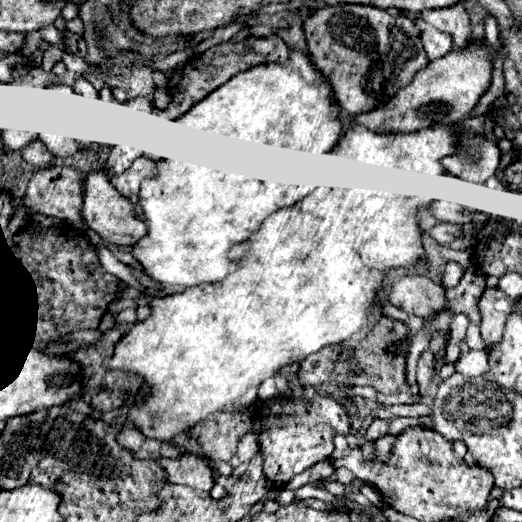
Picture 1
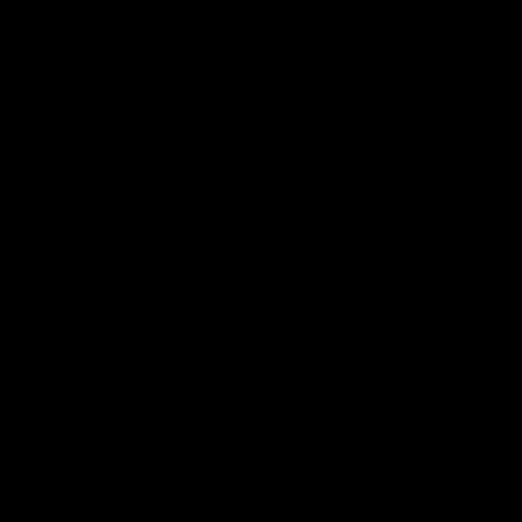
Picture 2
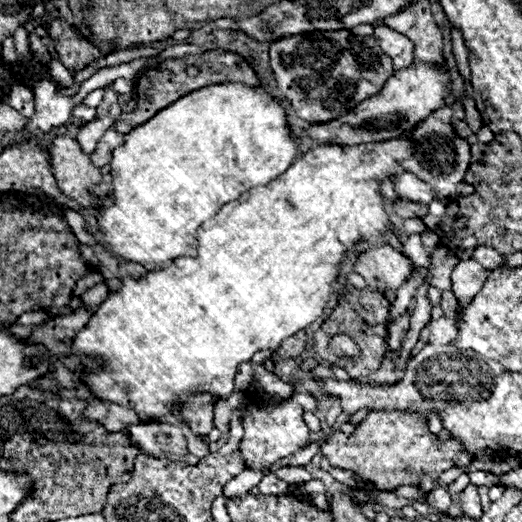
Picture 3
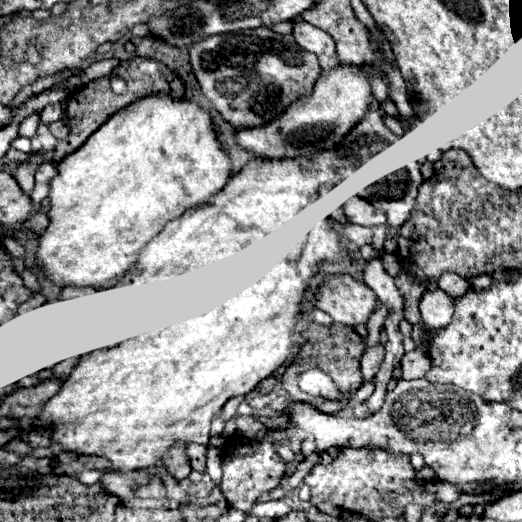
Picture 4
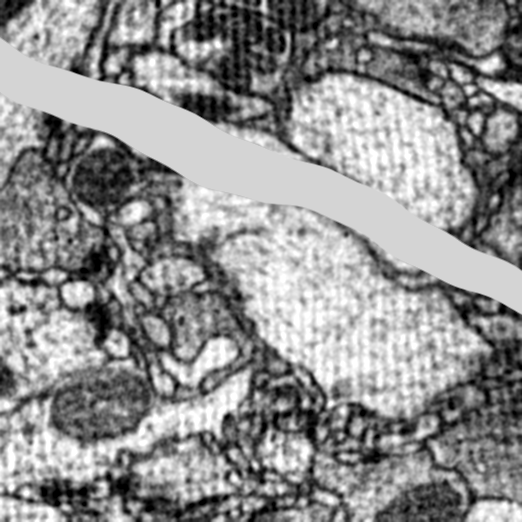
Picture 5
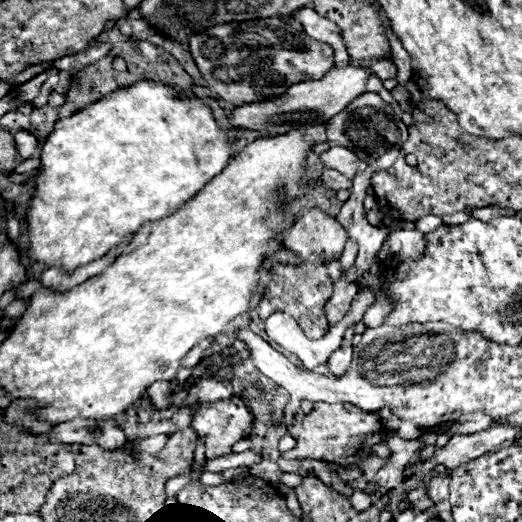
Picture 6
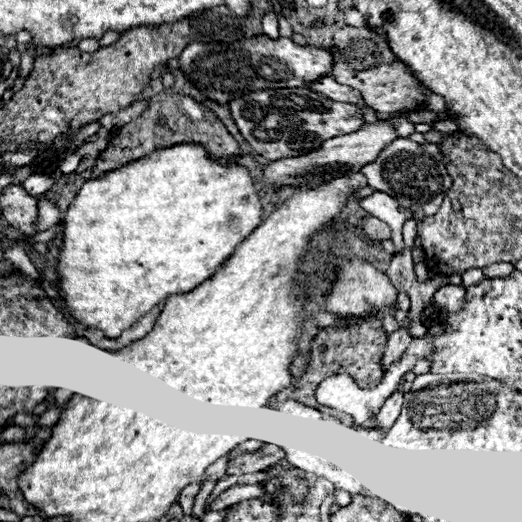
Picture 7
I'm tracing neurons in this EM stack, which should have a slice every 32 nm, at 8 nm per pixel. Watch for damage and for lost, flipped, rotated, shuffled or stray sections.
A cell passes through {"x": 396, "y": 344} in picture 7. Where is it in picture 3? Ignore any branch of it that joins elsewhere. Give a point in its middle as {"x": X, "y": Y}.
{"x": 399, "y": 332}

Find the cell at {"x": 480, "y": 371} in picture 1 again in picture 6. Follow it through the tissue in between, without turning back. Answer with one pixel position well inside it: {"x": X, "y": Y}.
{"x": 378, "y": 314}

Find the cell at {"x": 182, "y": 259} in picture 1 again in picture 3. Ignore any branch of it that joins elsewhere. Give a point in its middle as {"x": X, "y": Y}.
{"x": 178, "y": 171}

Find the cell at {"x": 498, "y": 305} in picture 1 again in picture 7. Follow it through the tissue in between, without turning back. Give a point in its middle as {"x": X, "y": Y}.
{"x": 451, "y": 298}

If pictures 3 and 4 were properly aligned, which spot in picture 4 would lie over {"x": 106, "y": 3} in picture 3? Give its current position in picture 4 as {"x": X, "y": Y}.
{"x": 27, "y": 28}

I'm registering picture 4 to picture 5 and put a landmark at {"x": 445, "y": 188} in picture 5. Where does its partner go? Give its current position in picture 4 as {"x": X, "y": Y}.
{"x": 68, "y": 246}

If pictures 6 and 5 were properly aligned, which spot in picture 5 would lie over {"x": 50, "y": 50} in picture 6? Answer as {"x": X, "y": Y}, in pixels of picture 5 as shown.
{"x": 431, "y": 34}

